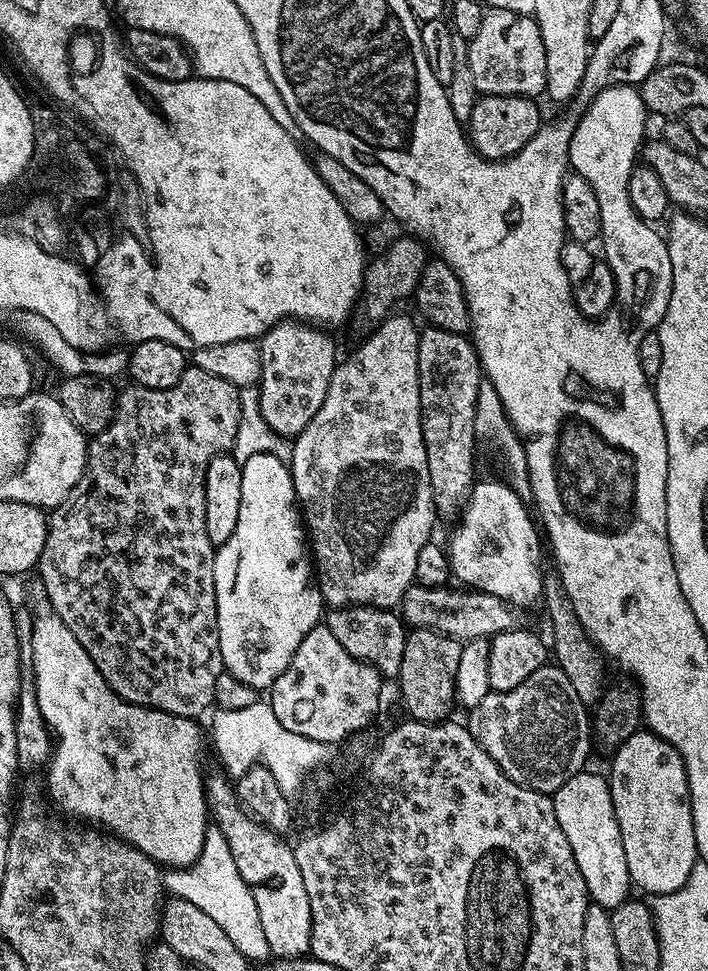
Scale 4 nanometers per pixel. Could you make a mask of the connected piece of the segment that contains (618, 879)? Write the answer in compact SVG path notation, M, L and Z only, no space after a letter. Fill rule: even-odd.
M591 770L579 772L556 791L552 805L558 826L562 826L570 842L570 850L574 850L574 858L582 870L591 901L609 910L623 904L630 896L628 887L632 888L634 883L627 868L611 783Z

